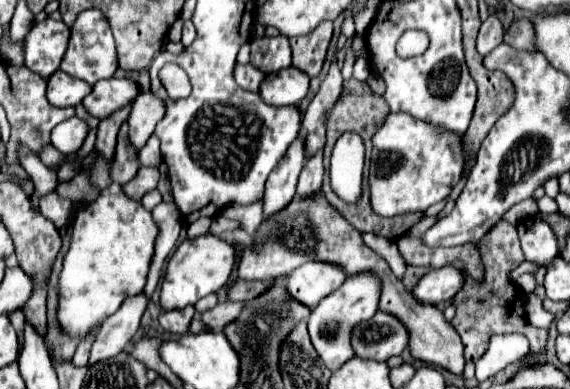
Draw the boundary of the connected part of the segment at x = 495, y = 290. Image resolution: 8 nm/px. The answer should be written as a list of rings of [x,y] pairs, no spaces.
[[[499,220],[497,228],[489,230],[477,242],[477,248],[479,248],[483,264],[485,264],[485,280],[483,280],[483,284],[477,284],[469,276],[465,276],[463,288],[453,298],[453,302],[457,304],[457,314],[451,320],[451,326],[461,336],[461,342],[465,346],[465,360],[475,362],[477,356],[481,356],[487,350],[487,342],[489,342],[491,334],[507,334],[507,332],[523,332],[531,340],[531,352],[541,352],[545,348],[547,330],[533,328],[527,322],[527,316],[523,310],[525,294],[515,284],[511,284],[507,278],[509,270],[513,270],[515,266],[519,266],[525,260],[521,246],[519,246],[517,228],[505,220]]]

